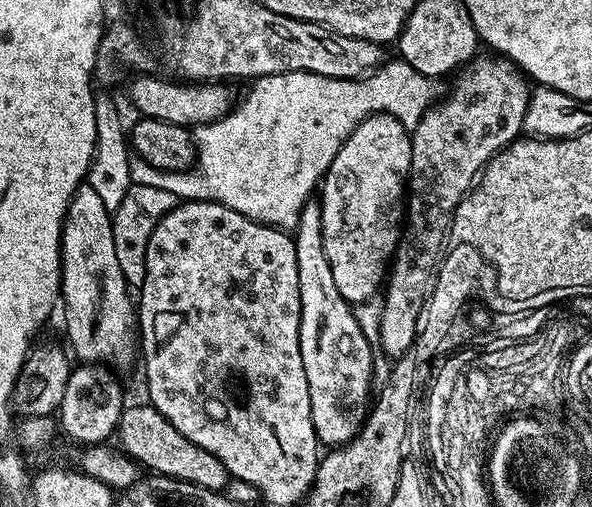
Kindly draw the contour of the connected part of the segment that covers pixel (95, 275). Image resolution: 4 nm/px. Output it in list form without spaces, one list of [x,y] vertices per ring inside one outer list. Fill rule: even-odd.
[[[83,184],[69,201],[65,224],[61,227],[61,292],[60,301],[65,302],[65,330],[69,333],[72,353],[81,357],[85,364],[110,364],[121,362],[135,354],[135,302],[125,291],[127,281],[120,268],[115,250],[113,215],[103,206],[102,197],[88,184]]]

